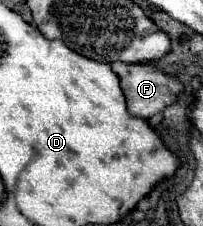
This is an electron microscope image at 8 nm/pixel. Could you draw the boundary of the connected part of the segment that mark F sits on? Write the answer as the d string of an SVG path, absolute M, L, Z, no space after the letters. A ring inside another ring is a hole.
M130 65L128 69L130 73L122 79L120 85L126 95L128 111L134 117L150 119L154 113L174 103L176 95L182 91L182 85L174 77L158 69L146 65Z

